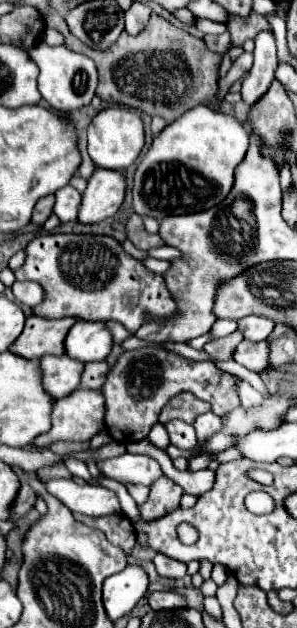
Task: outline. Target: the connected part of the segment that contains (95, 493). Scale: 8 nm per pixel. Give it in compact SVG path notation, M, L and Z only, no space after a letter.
M47 480L45 488L71 512L87 516L111 516L123 512L117 494L105 486L75 484L73 480Z

